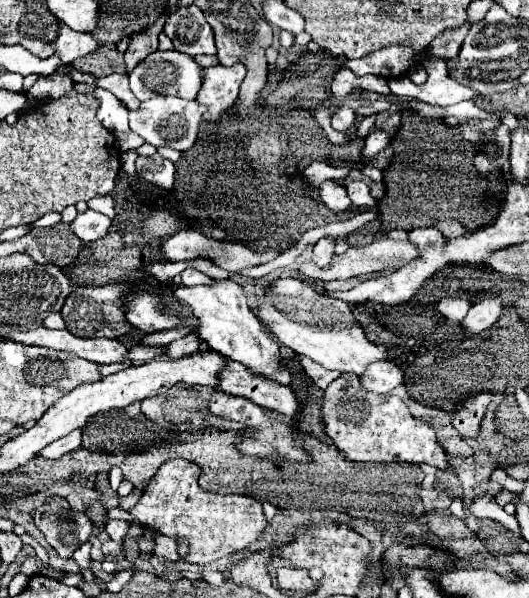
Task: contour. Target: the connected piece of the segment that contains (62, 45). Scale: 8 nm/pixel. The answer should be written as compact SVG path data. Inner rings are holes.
M59 21L57 39L53 41L53 49L55 49L55 55L59 55L63 63L73 63L75 59L91 53L97 45L99 43L91 35L77 33L69 29L63 21Z

